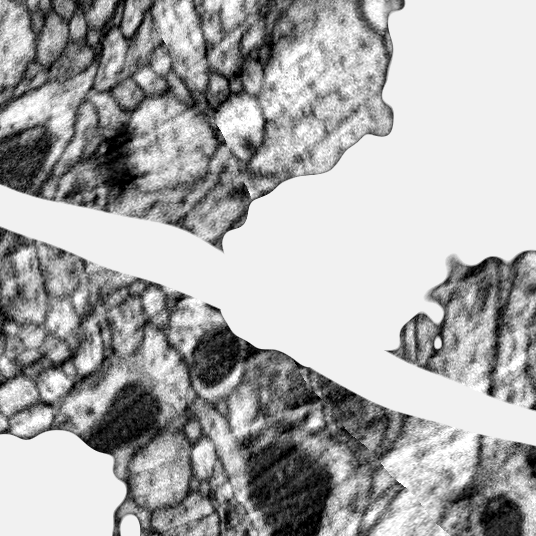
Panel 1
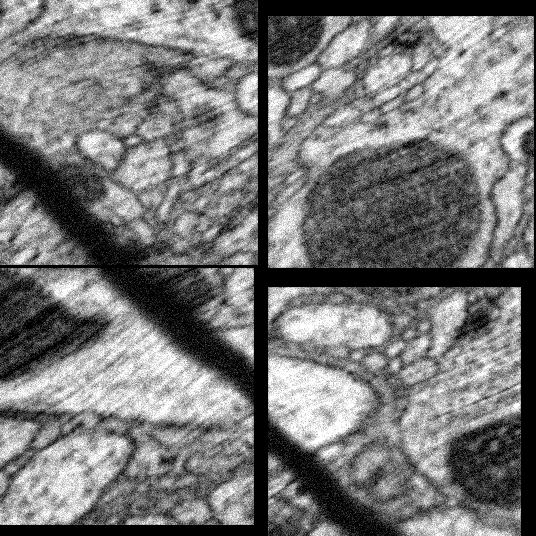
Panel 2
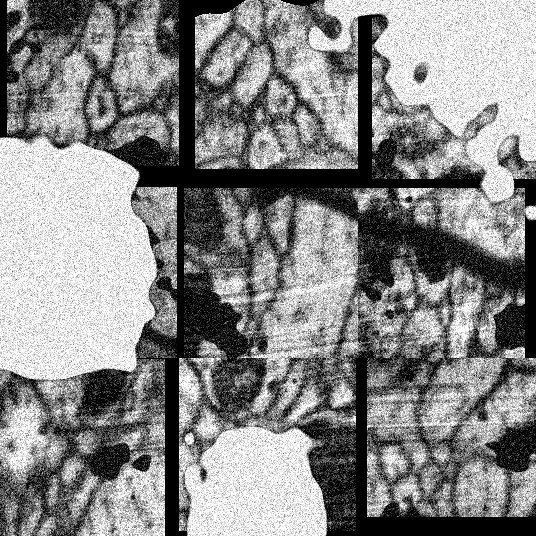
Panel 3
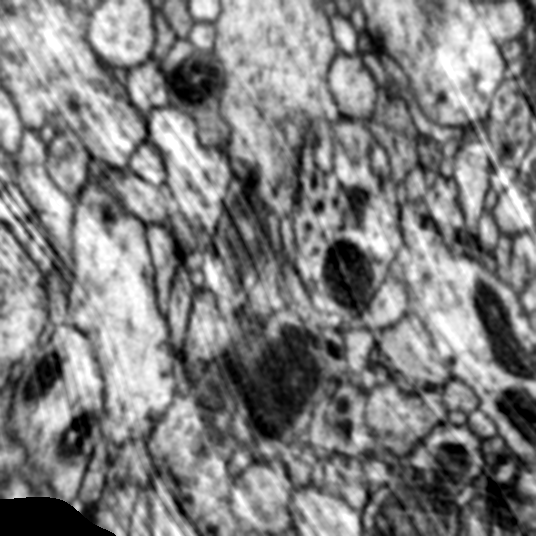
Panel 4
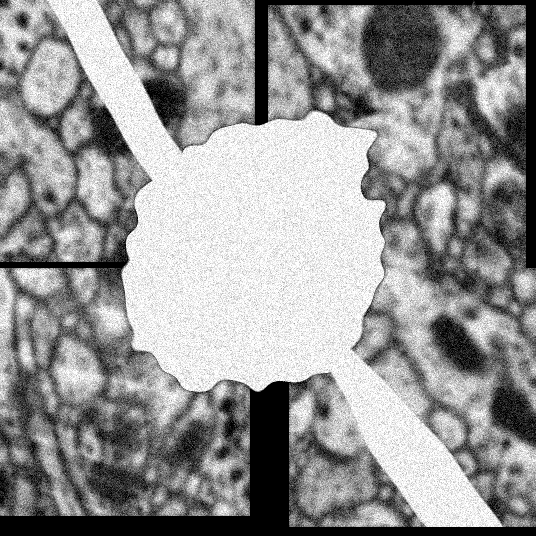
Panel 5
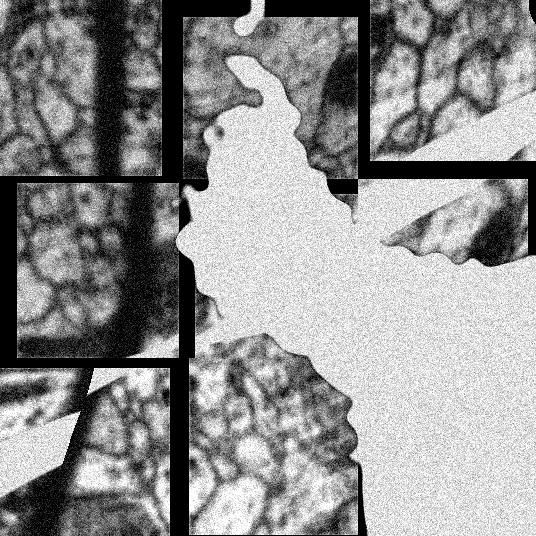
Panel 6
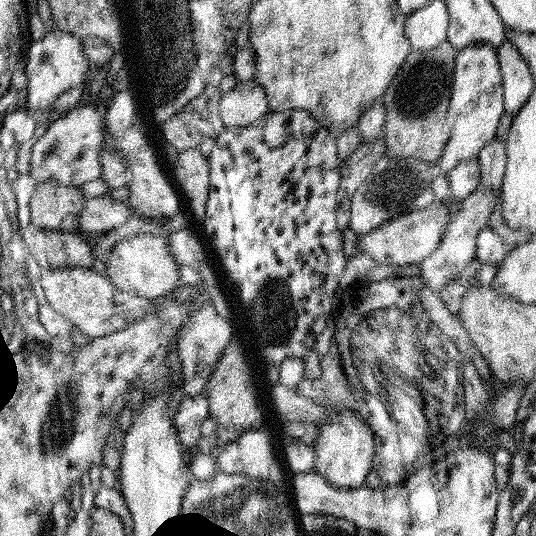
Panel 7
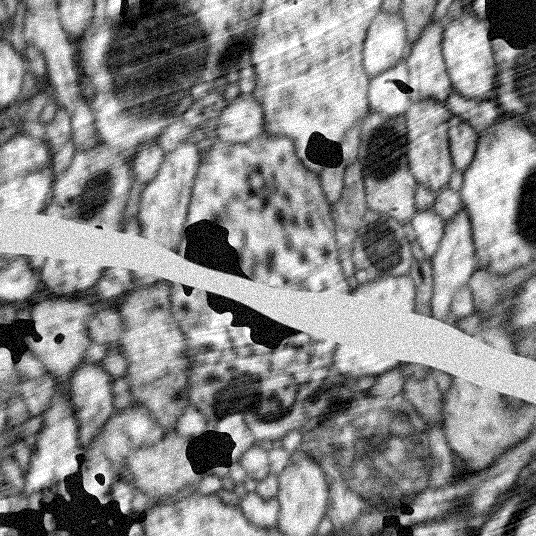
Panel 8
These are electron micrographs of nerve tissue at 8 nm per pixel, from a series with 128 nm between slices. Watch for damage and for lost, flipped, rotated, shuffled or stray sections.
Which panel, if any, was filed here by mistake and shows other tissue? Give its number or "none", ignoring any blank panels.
2

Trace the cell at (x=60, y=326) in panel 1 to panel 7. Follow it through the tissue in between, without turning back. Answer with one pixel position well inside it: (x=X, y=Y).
(x=56, y=206)

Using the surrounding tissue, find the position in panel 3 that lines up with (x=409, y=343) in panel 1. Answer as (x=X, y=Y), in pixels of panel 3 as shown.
(x=262, y=256)

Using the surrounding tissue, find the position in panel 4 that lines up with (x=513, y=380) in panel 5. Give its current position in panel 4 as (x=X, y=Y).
(x=508, y=344)

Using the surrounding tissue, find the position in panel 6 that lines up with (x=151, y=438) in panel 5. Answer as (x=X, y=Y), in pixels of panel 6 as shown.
(x=289, y=394)

